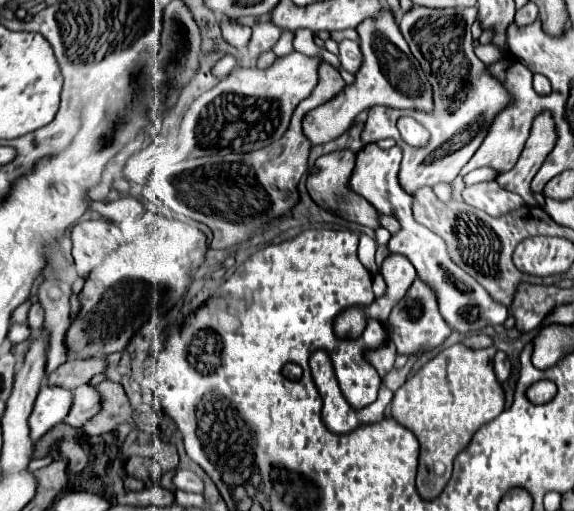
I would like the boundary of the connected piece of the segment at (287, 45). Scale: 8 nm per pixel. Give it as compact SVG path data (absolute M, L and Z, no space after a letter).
M283 31L281 39L279 39L279 41L275 43L275 47L273 47L273 53L275 53L277 57L291 53L291 51L295 49L295 47L293 47L293 39L295 39L295 33L293 33L293 31Z

